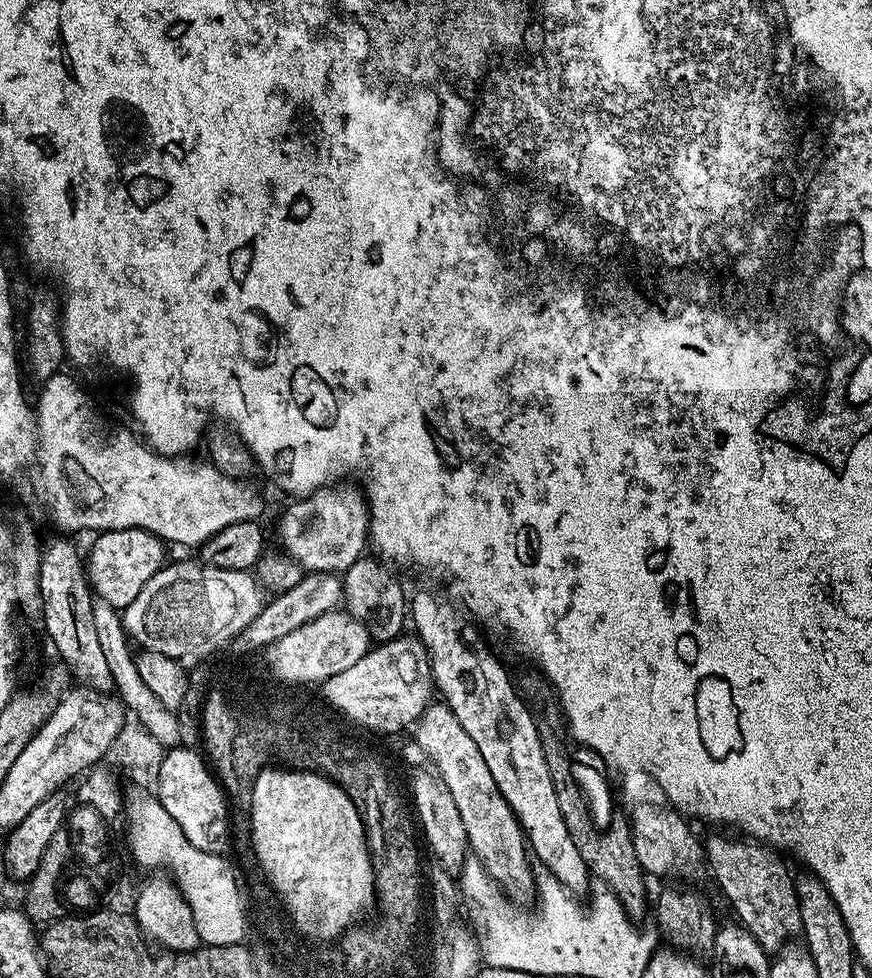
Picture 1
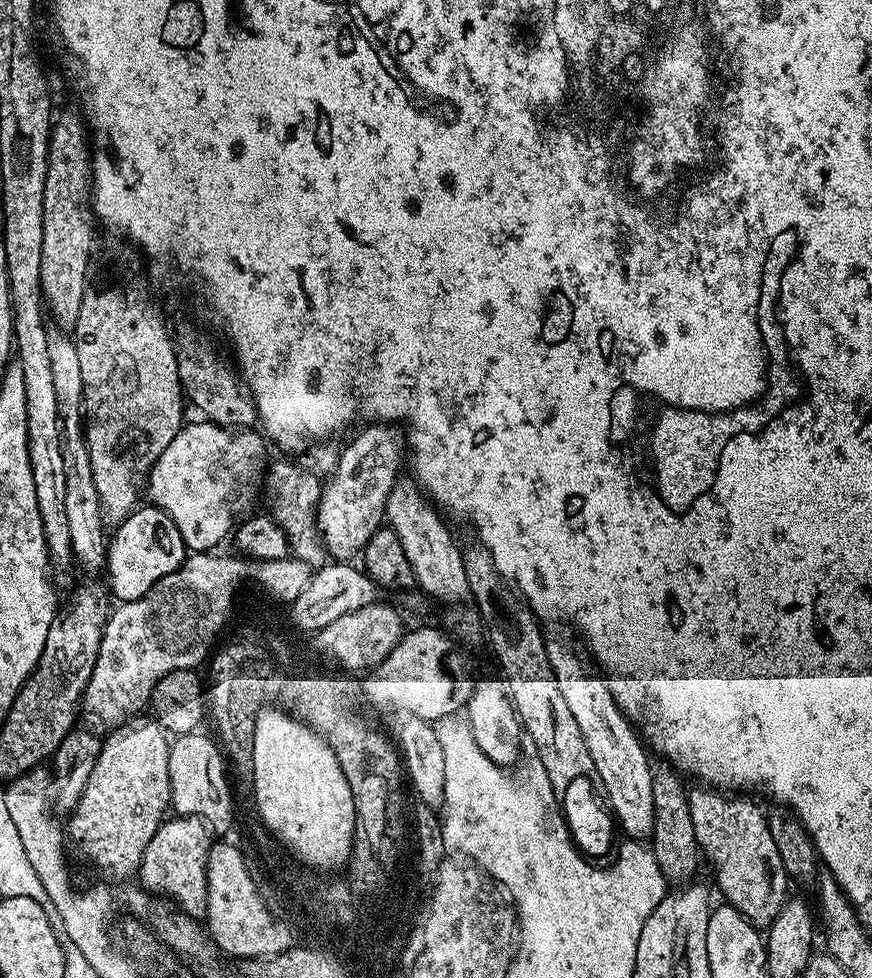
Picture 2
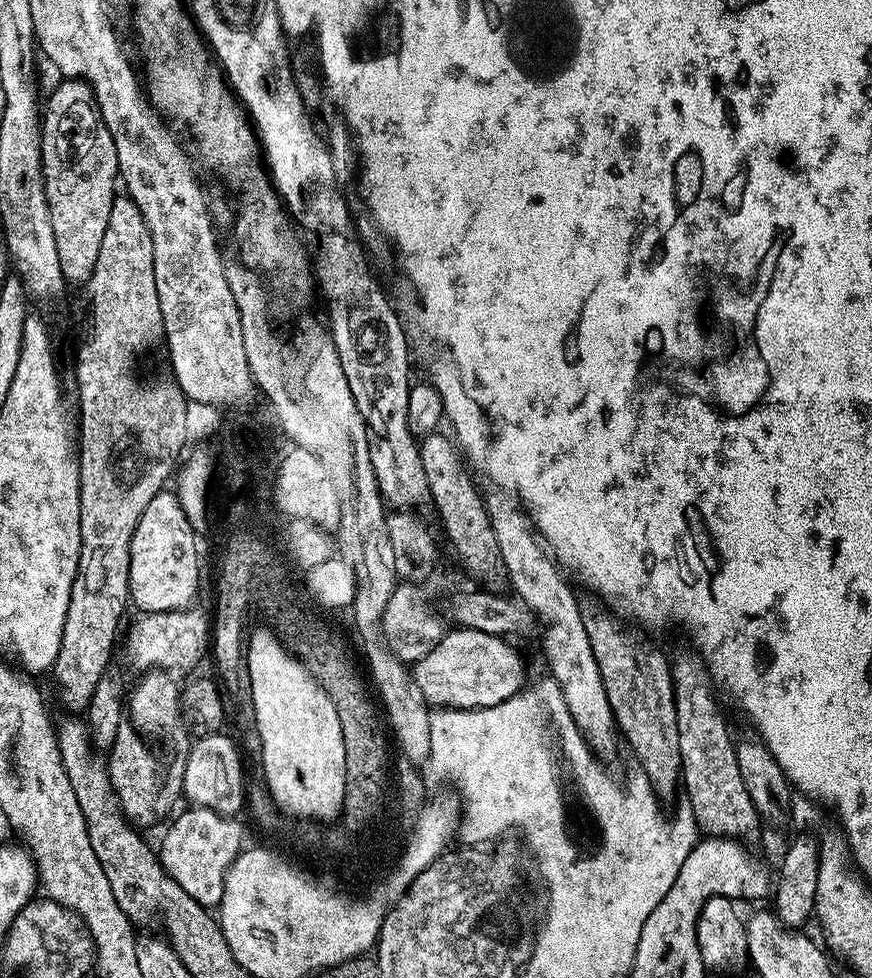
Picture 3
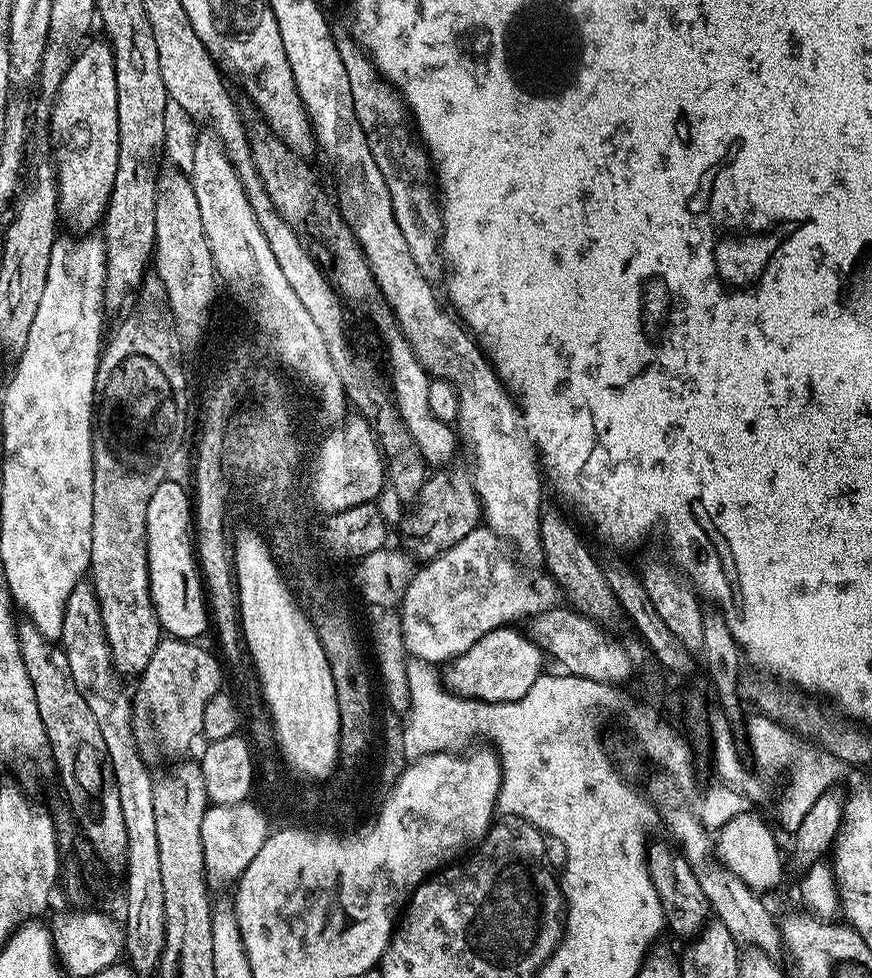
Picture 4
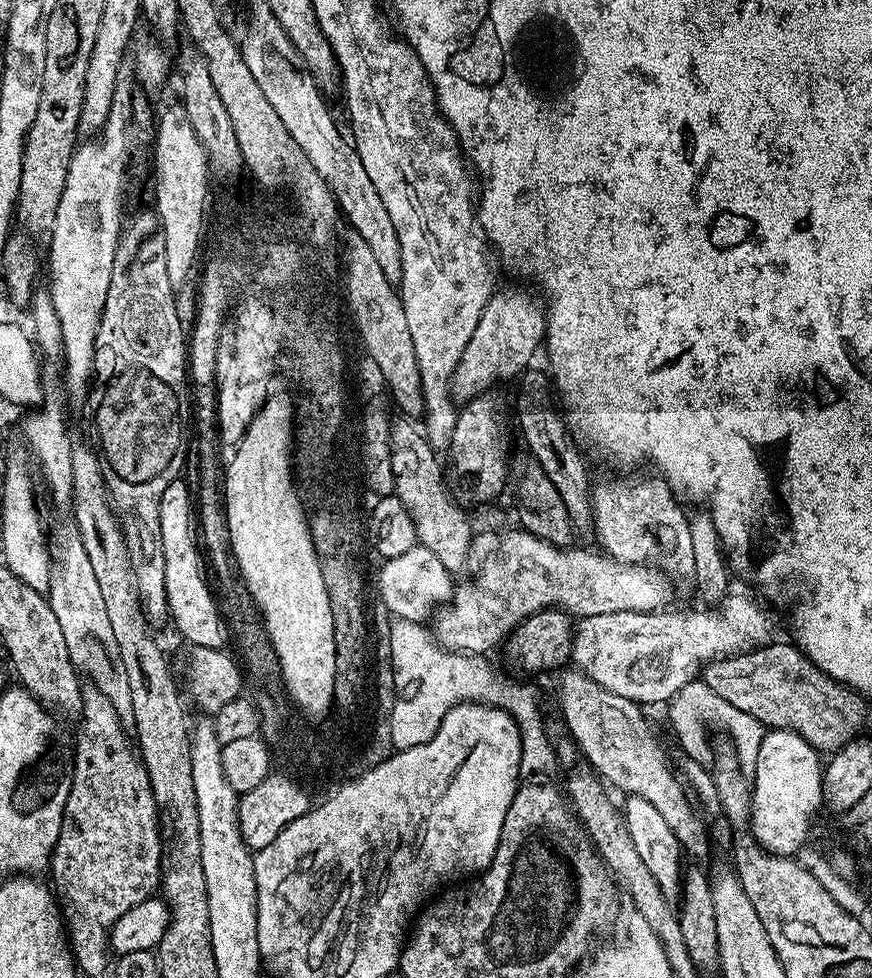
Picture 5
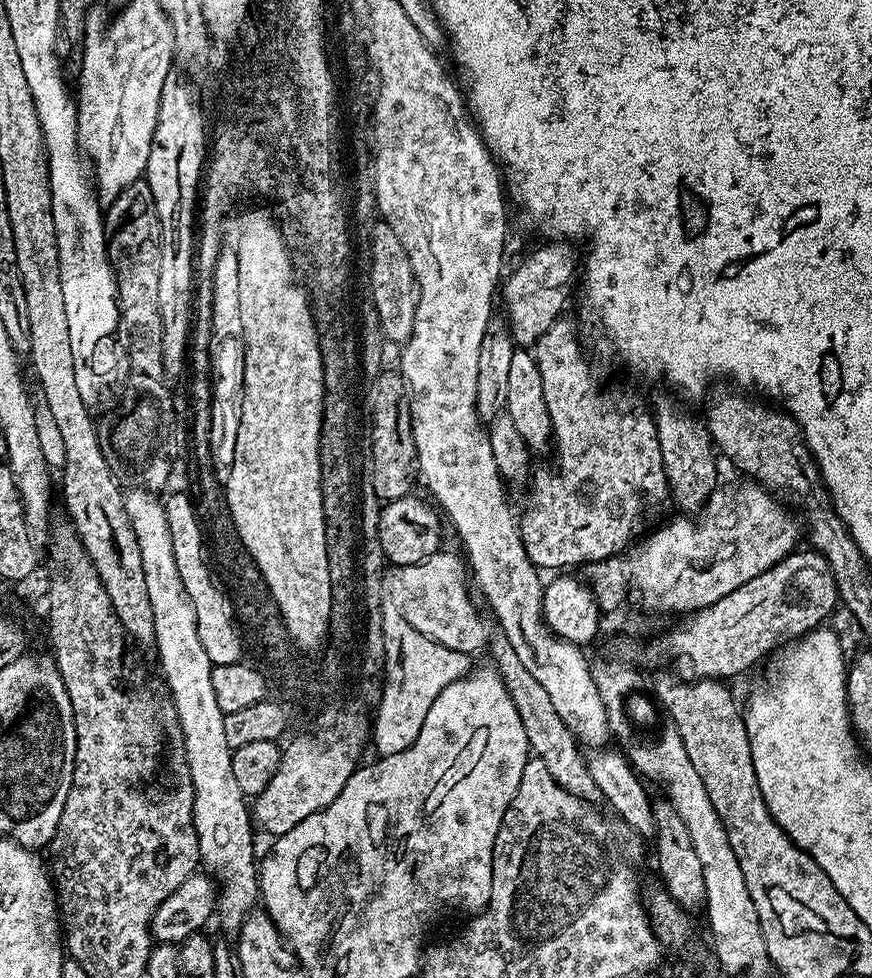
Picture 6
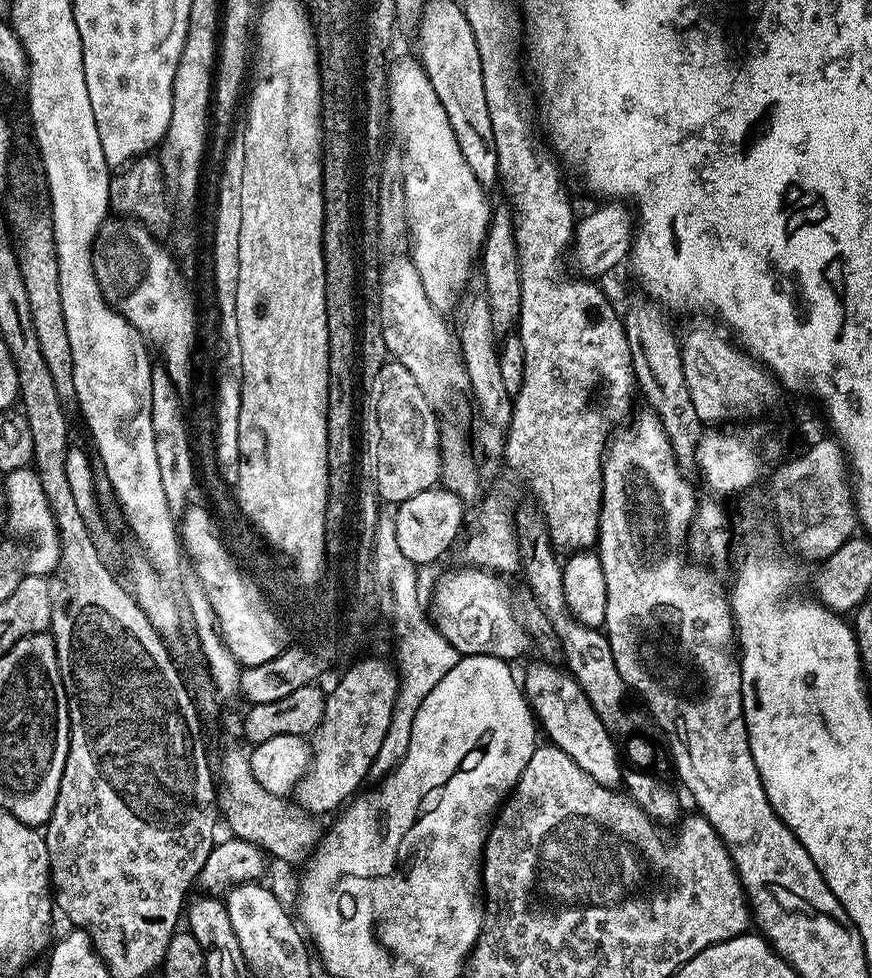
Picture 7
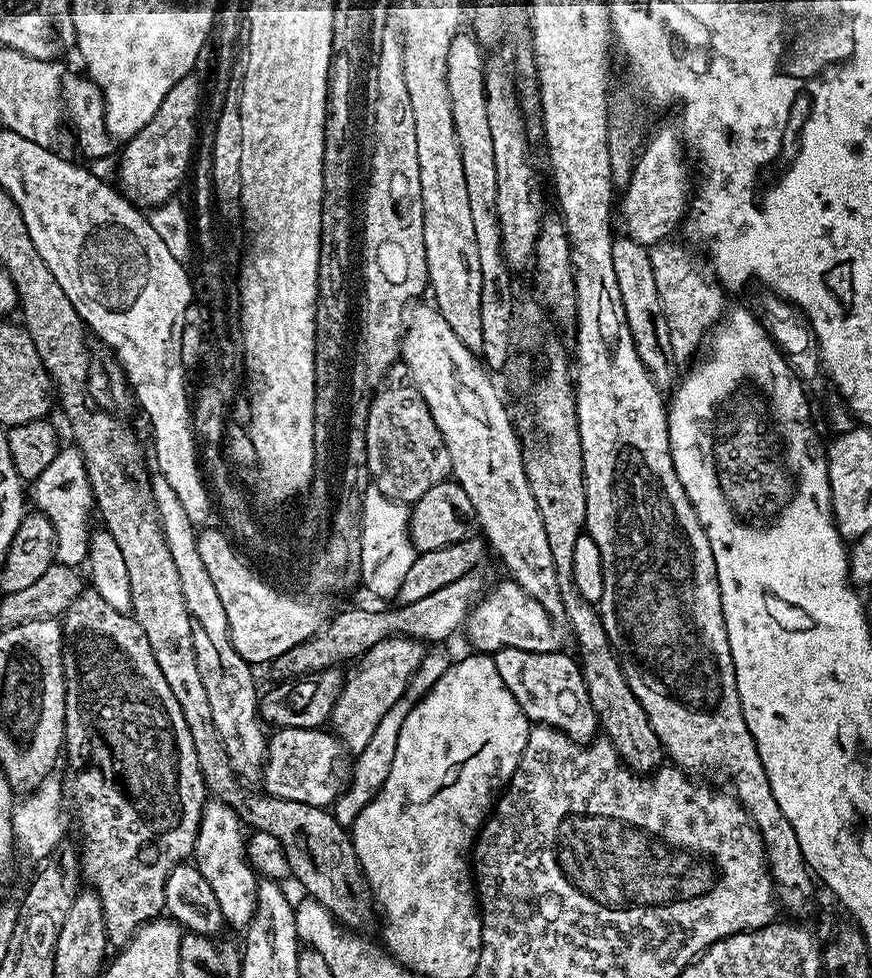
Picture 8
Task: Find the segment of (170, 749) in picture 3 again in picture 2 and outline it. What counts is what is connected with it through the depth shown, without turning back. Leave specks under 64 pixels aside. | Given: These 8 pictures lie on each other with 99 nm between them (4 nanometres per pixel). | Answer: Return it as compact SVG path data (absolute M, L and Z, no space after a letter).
M133 718L127 724L121 724L119 728L113 728L103 737L100 753L98 754L98 762L94 762L94 771L90 774L89 780L86 782L86 790L82 790L82 798L77 802L74 811L67 817L66 820L66 846L71 852L80 852L82 859L94 864L106 877L107 881L111 883L120 882L131 876L135 877L141 866L143 854L148 846L148 842L154 838L154 834L158 831L161 824L166 819L166 813L169 811L172 803L172 795L170 794L170 766L168 765L168 750L170 747L169 737L166 735L163 728L156 721L155 718Z

